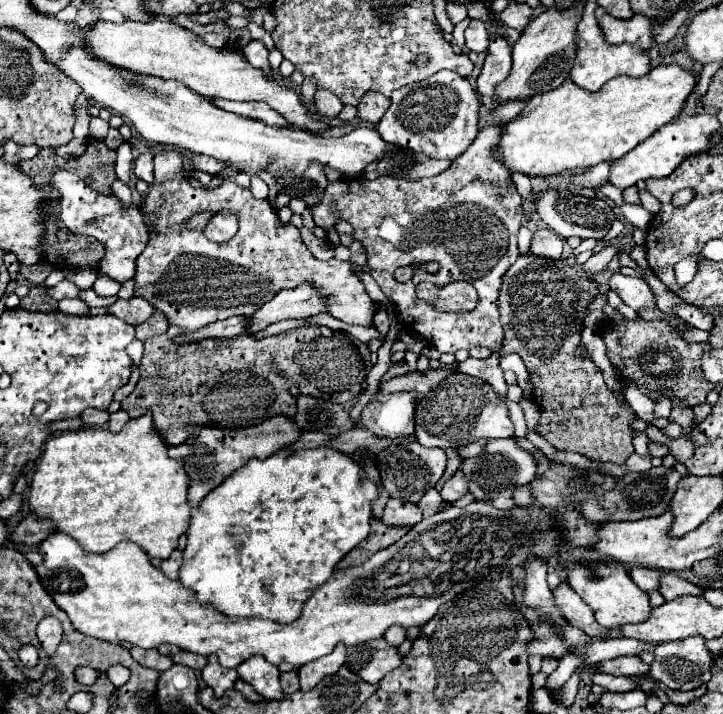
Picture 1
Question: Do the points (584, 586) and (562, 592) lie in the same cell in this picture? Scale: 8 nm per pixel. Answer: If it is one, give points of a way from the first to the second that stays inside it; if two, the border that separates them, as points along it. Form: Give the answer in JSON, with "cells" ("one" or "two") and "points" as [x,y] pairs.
{"cells":"two","points":[[565,580],[584,600],[584,603],[592,609],[596,621],[611,630]]}

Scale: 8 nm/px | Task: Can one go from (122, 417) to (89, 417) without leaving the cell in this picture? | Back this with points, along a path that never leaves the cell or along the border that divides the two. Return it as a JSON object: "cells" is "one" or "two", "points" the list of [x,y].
{"cells":"two","points":[[106,427],[111,415]]}

